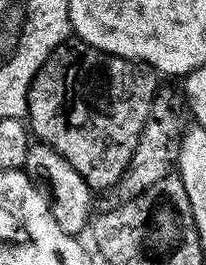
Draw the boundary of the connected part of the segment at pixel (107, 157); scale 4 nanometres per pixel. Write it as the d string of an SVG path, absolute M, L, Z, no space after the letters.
M82 41L57 45L41 69L37 69L29 85L25 119L30 134L38 142L57 149L57 153L61 153L61 157L65 157L65 161L69 161L69 165L81 173L83 180L92 189L99 193L106 192L127 172L127 166L145 129L151 102L155 100L155 92L161 86L161 79L158 78L160 76L154 67L120 55L110 55Z

